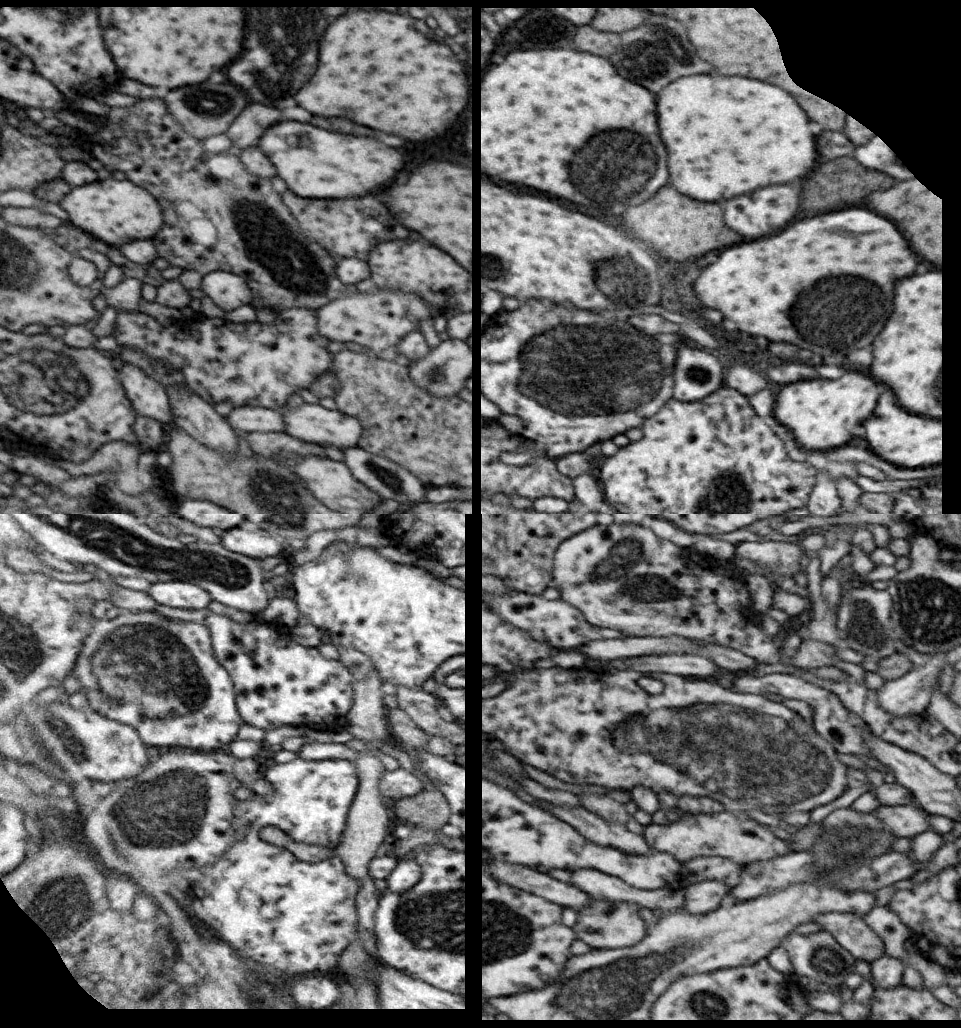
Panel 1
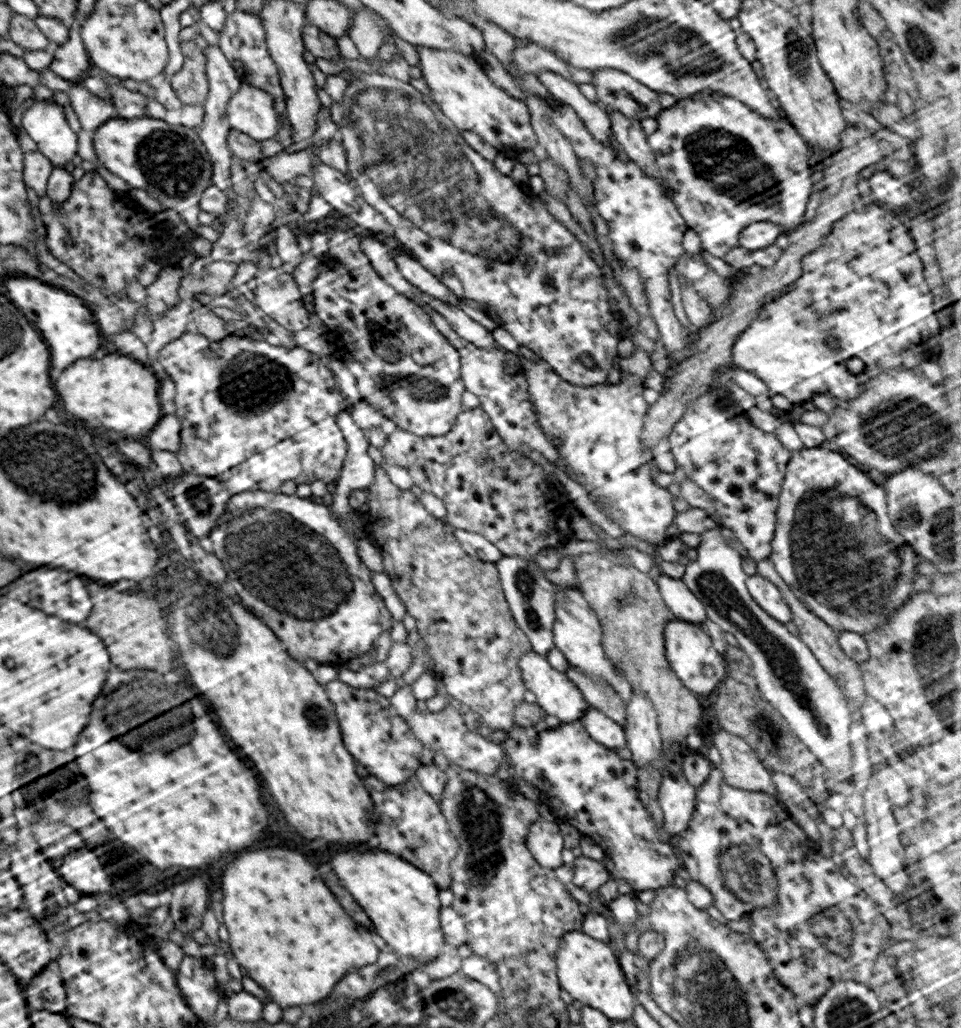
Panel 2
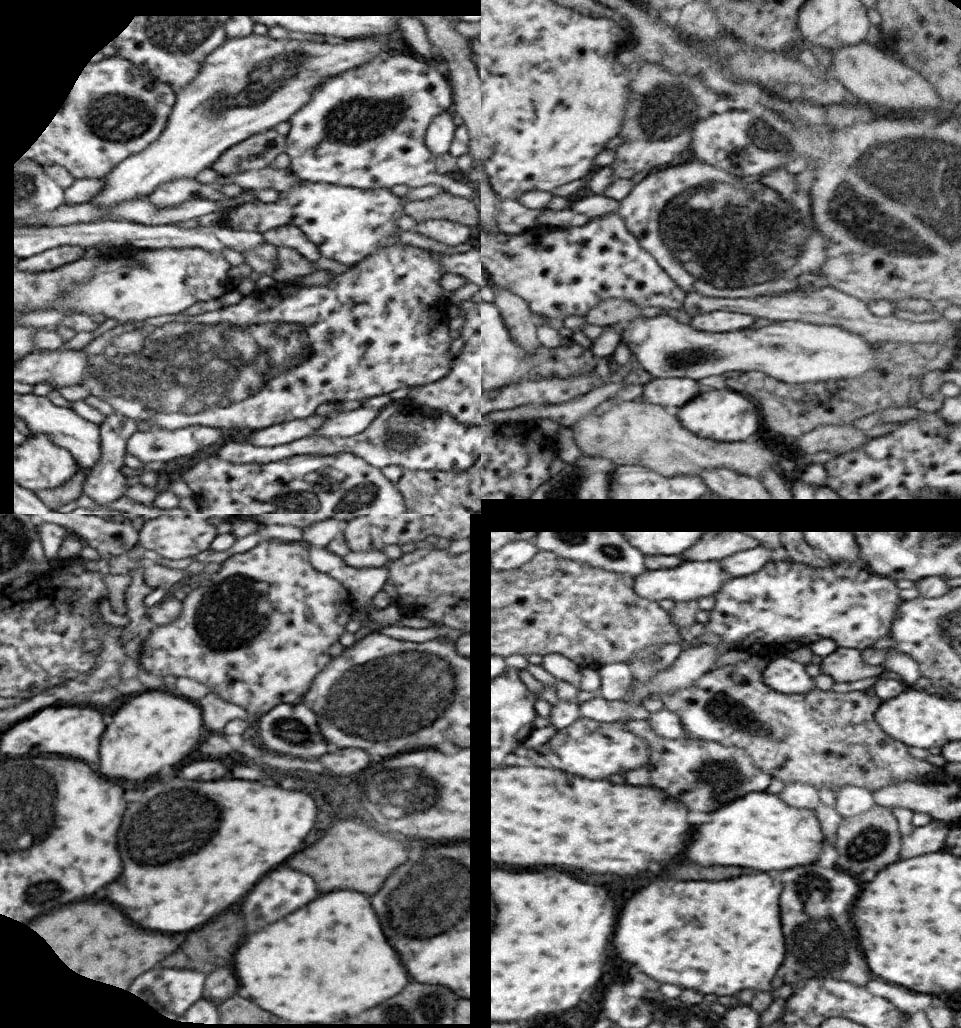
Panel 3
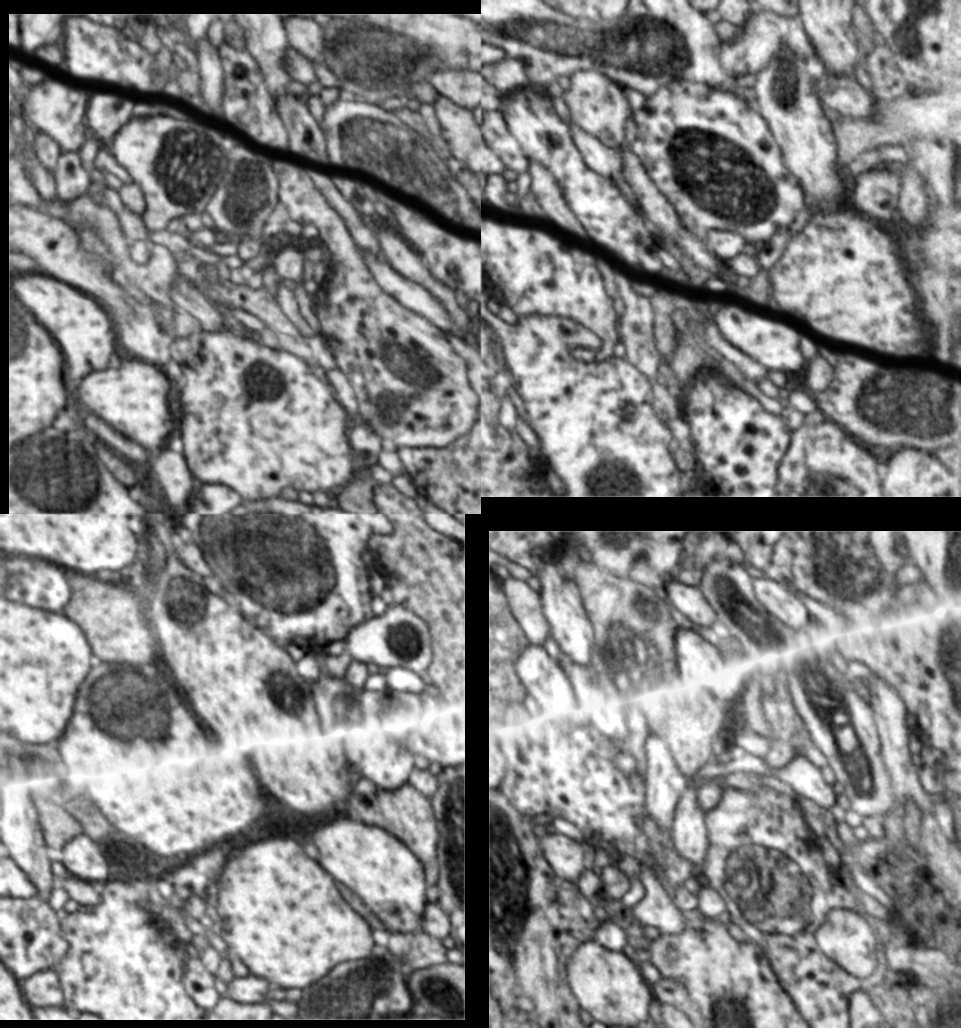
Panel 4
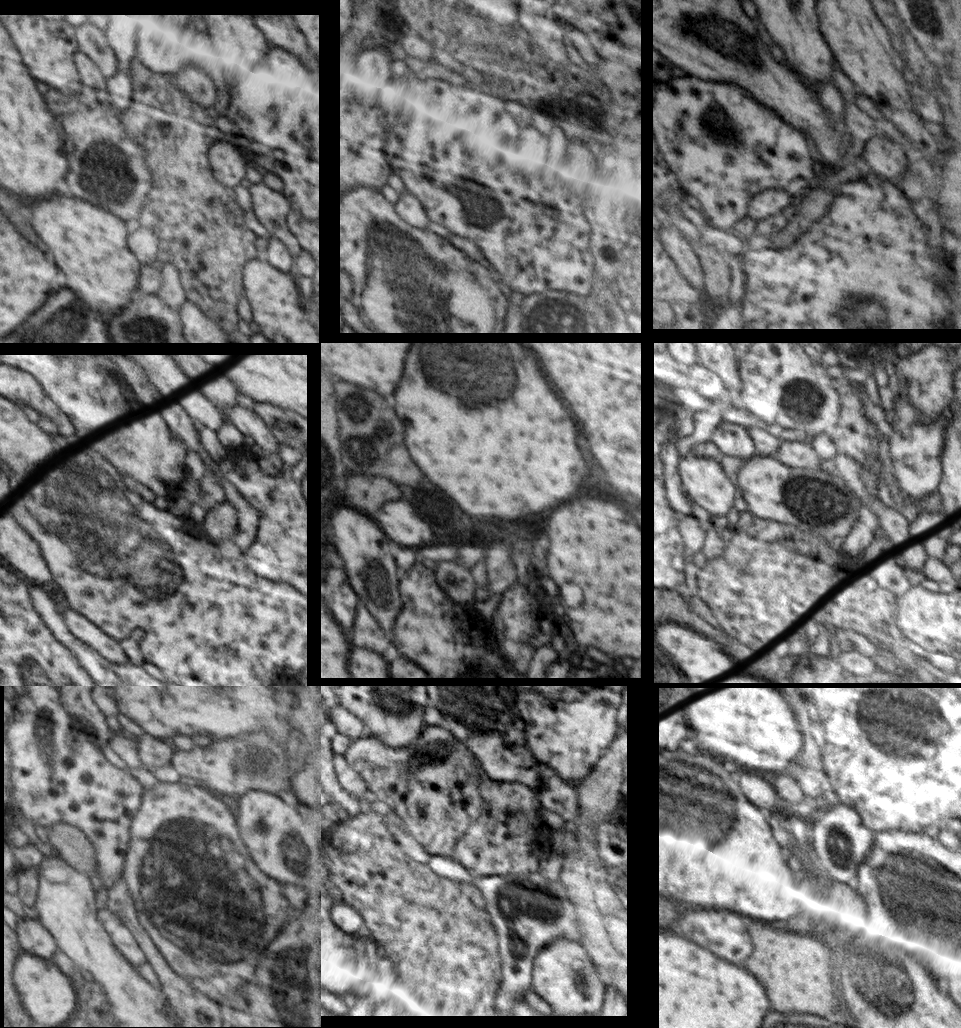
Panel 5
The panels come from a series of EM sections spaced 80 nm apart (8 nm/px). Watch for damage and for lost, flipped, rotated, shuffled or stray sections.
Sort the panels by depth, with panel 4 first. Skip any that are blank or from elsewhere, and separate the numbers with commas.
4, 1, 2, 3, 5

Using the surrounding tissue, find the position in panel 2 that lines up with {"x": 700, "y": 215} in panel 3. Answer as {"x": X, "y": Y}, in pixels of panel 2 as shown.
{"x": 839, "y": 518}

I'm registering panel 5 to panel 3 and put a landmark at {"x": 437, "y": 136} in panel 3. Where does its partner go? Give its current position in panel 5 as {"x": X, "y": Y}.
{"x": 760, "y": 207}

